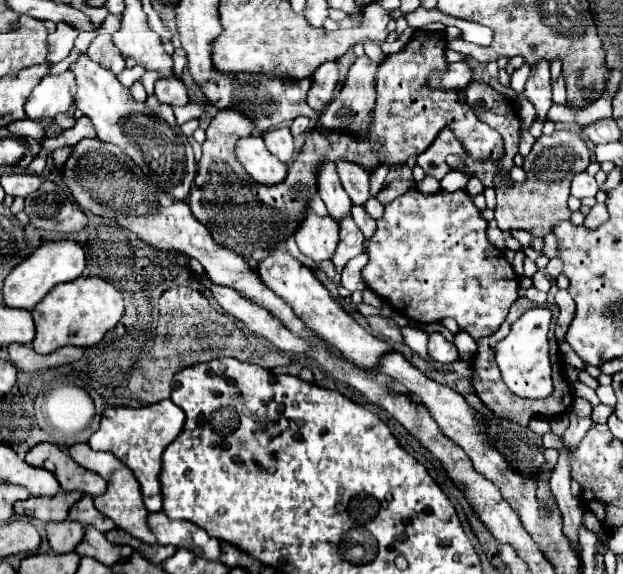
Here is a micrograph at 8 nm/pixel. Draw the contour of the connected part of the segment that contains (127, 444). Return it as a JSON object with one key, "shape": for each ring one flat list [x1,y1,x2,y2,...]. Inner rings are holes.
{"shape":[[165,399,161,403,153,403,147,407,139,409,129,409,129,407,109,407,101,415,101,425,99,429,89,437,89,445,95,451,109,451,113,453,119,461,123,461,133,475,137,477,143,493,143,501,147,511,155,513,161,511,163,507,163,493,161,493,161,455,165,447,181,433,185,421,185,413,171,401]]}

